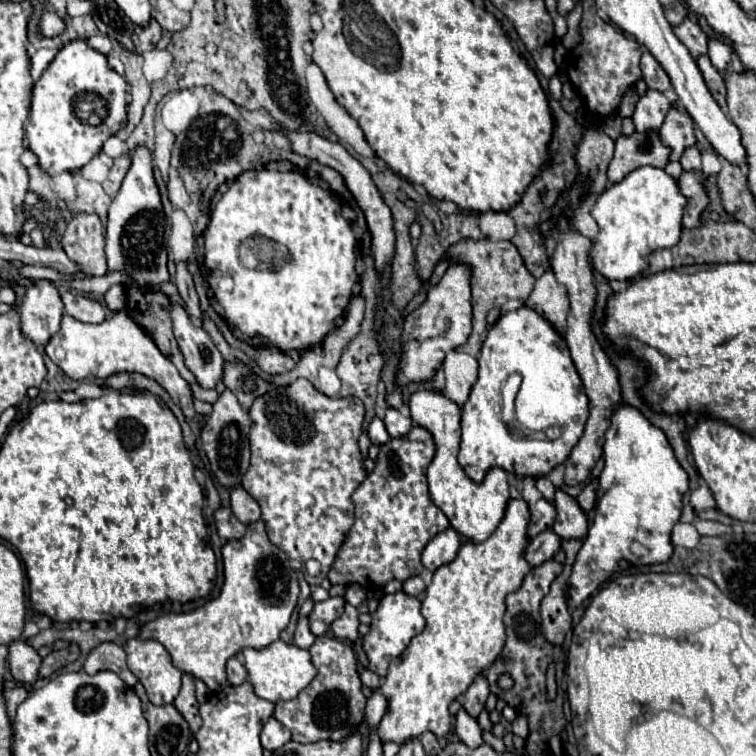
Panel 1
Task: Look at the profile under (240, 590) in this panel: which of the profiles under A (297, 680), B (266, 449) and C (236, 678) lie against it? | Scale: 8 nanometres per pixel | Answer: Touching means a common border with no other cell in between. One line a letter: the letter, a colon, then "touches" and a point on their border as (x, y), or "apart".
A: touches (260, 647)
B: touches (275, 544)
C: touches (225, 666)

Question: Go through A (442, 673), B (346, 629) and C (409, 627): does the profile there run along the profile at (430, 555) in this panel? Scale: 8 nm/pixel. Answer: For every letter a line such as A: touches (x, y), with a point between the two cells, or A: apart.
A: touches (451, 560)
B: apart
C: apart

